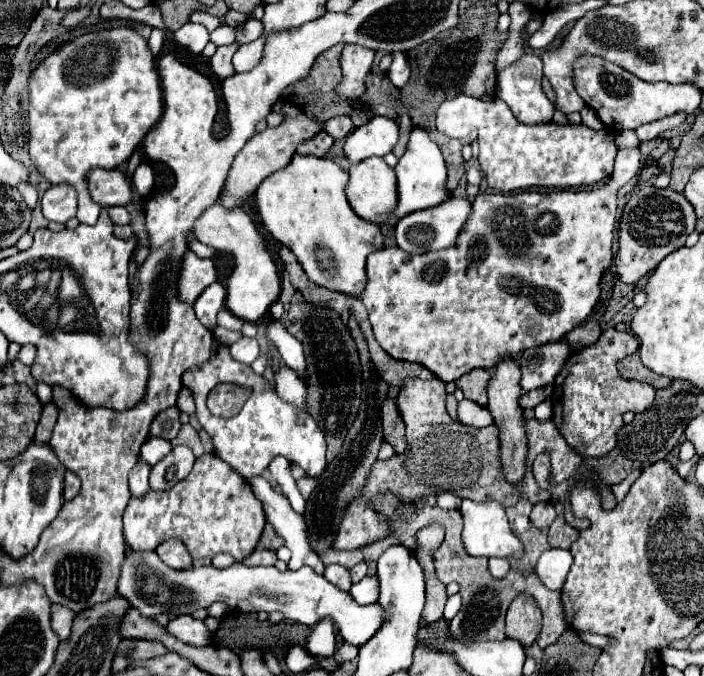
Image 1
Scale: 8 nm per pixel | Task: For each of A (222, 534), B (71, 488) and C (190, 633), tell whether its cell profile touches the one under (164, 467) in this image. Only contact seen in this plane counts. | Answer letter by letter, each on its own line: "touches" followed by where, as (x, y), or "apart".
A: touches (176, 482)
B: apart
C: apart

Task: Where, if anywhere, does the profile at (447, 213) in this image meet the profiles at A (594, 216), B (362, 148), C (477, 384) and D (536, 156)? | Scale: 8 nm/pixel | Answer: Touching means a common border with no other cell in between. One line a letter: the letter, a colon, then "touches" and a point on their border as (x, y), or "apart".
A: touches (440, 248)
B: apart
C: apart
D: apart

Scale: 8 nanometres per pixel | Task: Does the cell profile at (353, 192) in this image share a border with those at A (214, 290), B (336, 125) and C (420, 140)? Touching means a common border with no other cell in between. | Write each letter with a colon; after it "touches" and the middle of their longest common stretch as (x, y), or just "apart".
A: apart
B: apart
C: touches (397, 193)

